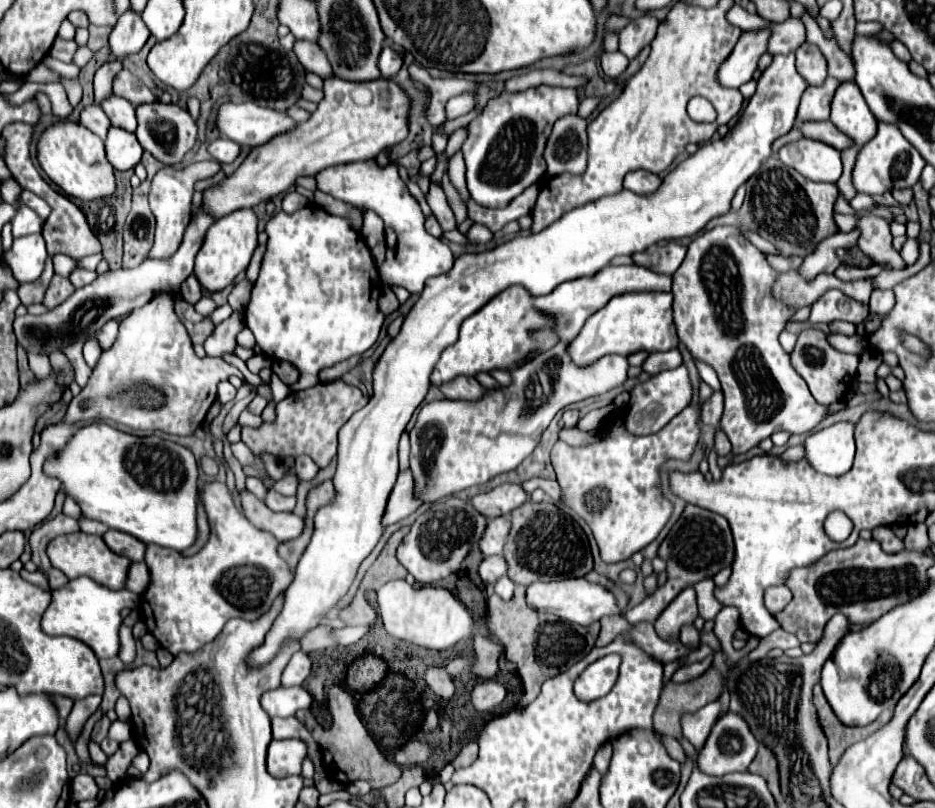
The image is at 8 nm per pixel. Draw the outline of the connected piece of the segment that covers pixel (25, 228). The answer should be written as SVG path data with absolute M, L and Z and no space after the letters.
M20 205L18 215L12 219L12 233L14 233L14 237L32 235L32 233L40 233L40 231L42 231L42 219L32 209Z

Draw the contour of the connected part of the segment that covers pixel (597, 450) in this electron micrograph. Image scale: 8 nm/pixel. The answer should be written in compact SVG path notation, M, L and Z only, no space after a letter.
M703 382L698 404L680 411L674 417L674 423L664 425L656 437L638 437L628 433L622 427L624 409L620 409L604 423L604 427L610 429L606 441L568 449L564 449L564 441L554 445L552 465L562 489L562 503L574 509L588 523L604 563L630 559L636 551L654 541L670 519L672 503L668 503L660 493L658 471L670 457L688 459L692 455L700 437L700 405L712 393L711 387Z

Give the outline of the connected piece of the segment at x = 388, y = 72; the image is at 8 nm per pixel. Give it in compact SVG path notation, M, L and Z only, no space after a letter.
M386 41L384 51L382 51L382 55L380 55L380 63L378 63L378 67L380 67L380 71L382 71L382 77L384 77L384 79L394 77L394 75L402 69L402 65L404 65L404 57L392 49L390 41Z

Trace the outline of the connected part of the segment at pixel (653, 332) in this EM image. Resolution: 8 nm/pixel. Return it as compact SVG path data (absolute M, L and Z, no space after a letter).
M624 293L612 297L586 321L578 337L570 343L570 355L578 365L590 365L608 353L628 357L638 351L656 353L670 351L672 347L678 347L672 317L672 293Z

